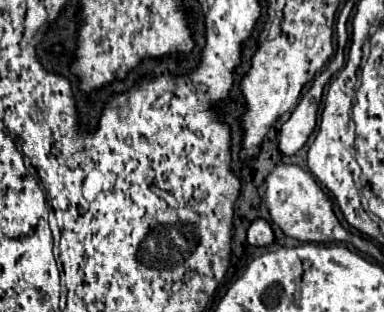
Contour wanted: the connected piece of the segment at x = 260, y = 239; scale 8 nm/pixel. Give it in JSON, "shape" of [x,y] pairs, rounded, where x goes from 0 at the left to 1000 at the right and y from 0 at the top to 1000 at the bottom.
{"shape":[[[661,702],[646,728],[646,779],[688,792],[688,785],[703,785],[708,772],[714,772],[714,747],[708,747],[698,708]]]}

